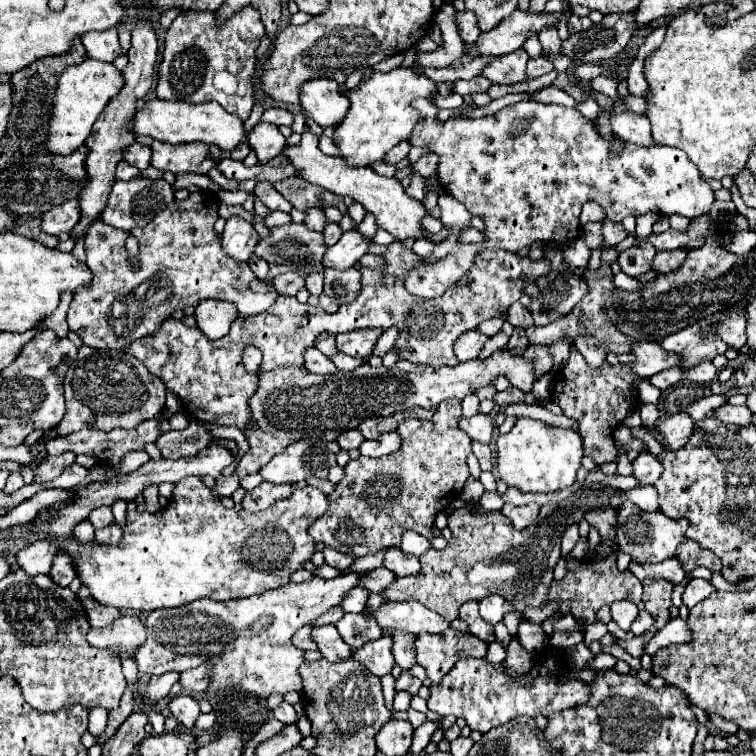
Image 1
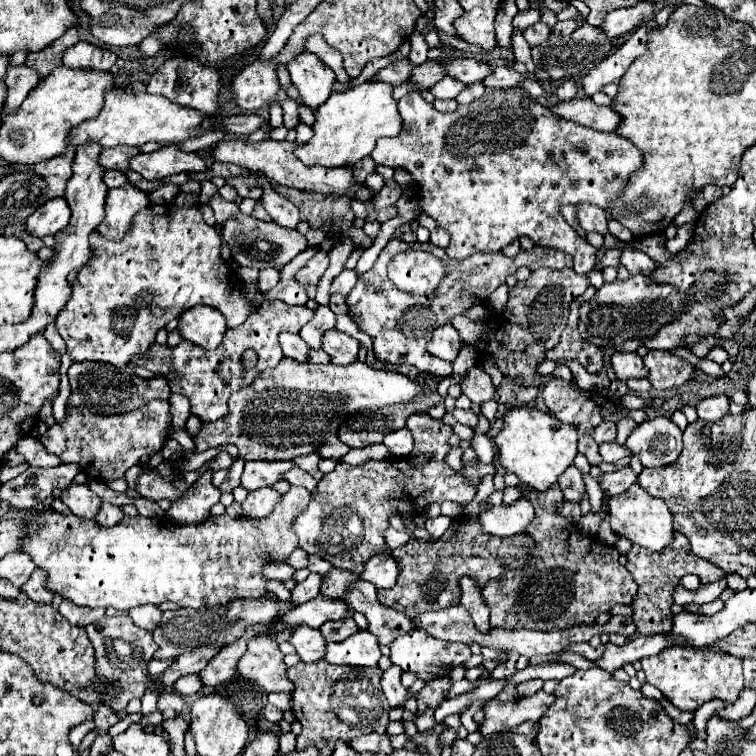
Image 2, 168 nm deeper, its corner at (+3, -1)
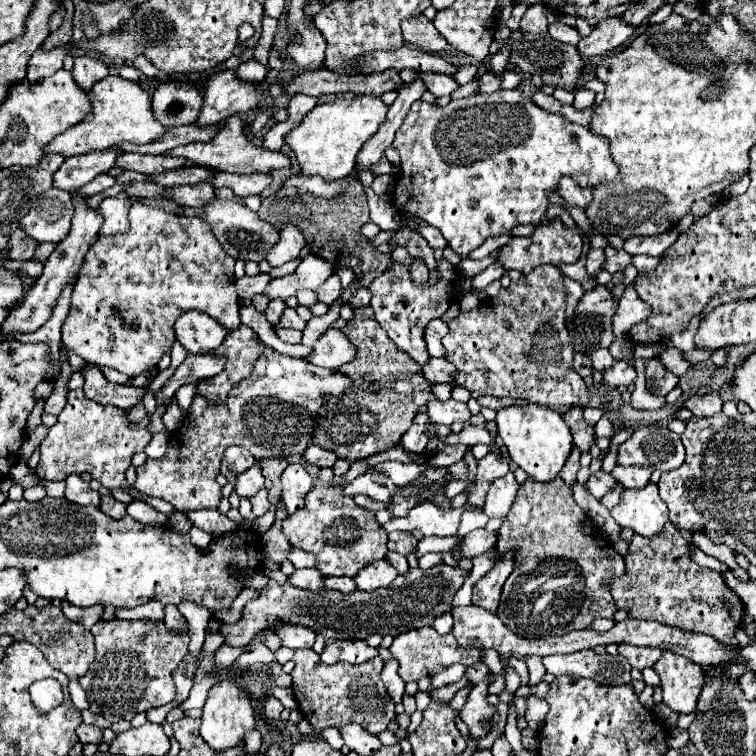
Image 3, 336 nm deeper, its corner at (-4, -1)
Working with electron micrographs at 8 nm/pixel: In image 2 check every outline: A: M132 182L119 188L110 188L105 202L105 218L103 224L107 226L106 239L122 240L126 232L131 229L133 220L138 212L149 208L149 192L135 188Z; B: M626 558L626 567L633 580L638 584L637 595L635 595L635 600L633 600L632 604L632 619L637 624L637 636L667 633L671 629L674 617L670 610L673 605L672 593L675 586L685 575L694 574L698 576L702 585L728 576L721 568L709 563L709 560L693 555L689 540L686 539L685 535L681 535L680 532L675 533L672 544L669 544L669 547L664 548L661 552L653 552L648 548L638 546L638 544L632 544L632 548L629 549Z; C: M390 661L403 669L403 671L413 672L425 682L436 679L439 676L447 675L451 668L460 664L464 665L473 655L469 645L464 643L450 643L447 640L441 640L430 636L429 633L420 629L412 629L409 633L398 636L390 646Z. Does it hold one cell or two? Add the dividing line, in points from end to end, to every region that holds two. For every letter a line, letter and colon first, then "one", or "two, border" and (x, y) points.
A: one
B: one
C: one

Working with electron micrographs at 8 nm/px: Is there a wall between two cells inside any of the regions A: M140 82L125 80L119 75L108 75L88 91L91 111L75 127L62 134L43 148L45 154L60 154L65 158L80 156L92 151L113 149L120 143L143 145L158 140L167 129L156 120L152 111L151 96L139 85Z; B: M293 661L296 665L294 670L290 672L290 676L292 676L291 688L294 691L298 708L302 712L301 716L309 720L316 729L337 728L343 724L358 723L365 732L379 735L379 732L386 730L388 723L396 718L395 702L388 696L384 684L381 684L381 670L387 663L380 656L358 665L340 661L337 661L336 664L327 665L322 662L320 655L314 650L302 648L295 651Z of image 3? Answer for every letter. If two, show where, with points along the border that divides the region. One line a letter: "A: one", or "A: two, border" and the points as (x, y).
A: one
B: one

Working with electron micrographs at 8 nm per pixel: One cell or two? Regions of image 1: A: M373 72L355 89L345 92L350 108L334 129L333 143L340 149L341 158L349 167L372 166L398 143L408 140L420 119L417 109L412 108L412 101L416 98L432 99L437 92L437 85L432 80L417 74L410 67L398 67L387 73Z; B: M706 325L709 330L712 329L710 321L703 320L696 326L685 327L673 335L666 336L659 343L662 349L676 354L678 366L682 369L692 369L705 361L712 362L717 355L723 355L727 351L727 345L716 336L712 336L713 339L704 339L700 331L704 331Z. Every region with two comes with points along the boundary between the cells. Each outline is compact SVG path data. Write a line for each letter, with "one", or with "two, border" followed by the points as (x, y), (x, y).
A: one
B: one

